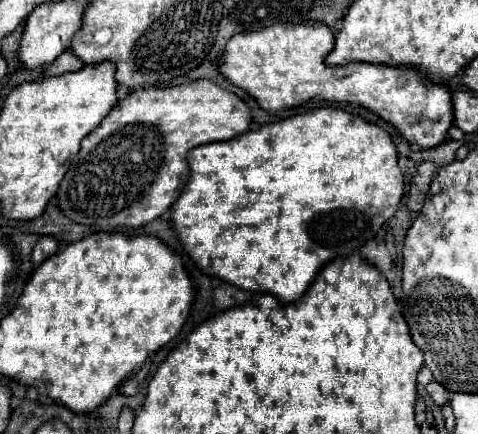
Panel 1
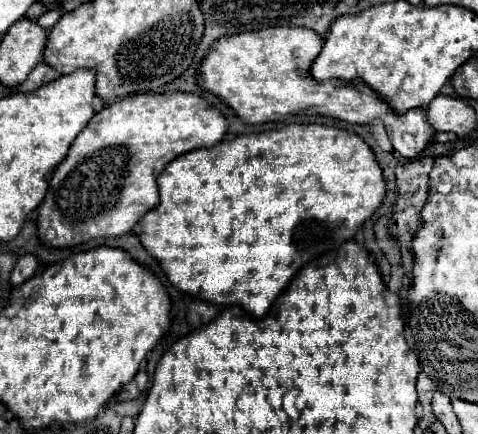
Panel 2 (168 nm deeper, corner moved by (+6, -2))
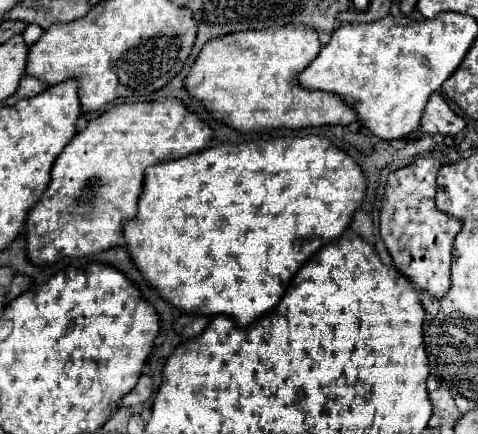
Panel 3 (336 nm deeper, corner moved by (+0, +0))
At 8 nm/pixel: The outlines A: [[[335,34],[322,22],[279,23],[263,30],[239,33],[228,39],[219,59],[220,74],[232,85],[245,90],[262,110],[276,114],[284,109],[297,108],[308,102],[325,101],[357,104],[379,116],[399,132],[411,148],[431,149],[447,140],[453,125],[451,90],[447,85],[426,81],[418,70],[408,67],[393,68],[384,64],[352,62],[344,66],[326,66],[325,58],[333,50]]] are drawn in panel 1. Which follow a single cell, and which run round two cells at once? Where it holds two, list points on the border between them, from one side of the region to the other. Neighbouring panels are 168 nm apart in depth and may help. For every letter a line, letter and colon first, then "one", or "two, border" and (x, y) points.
A: one

